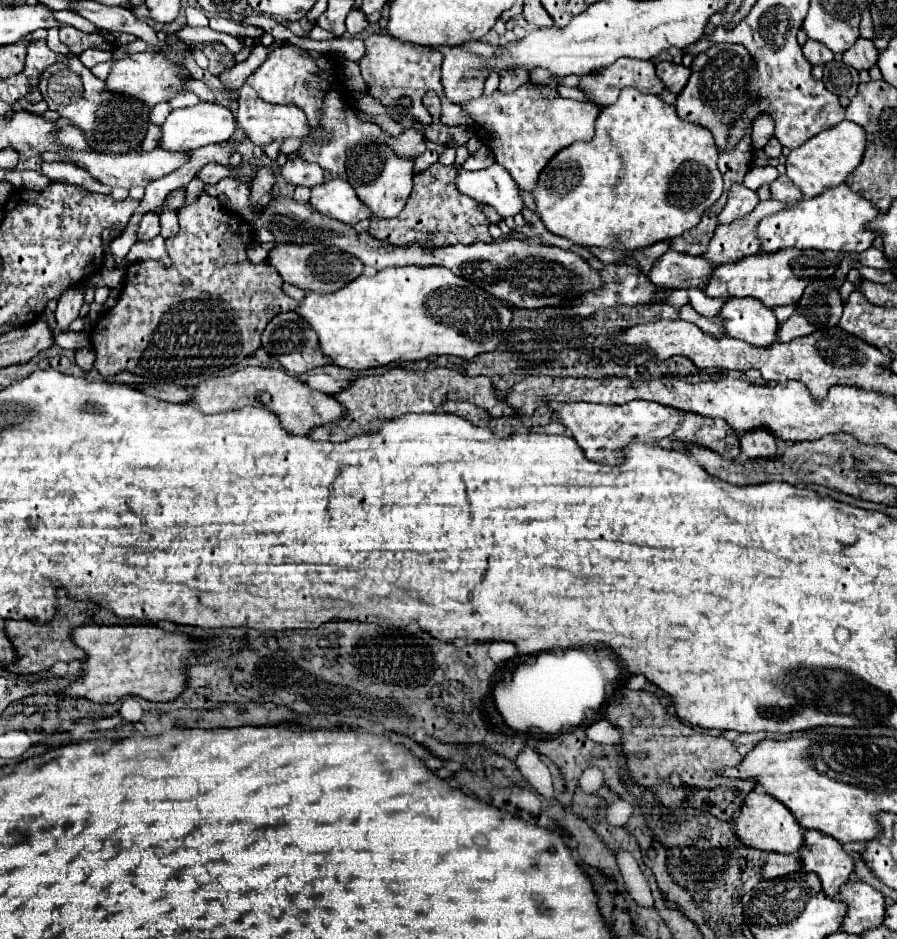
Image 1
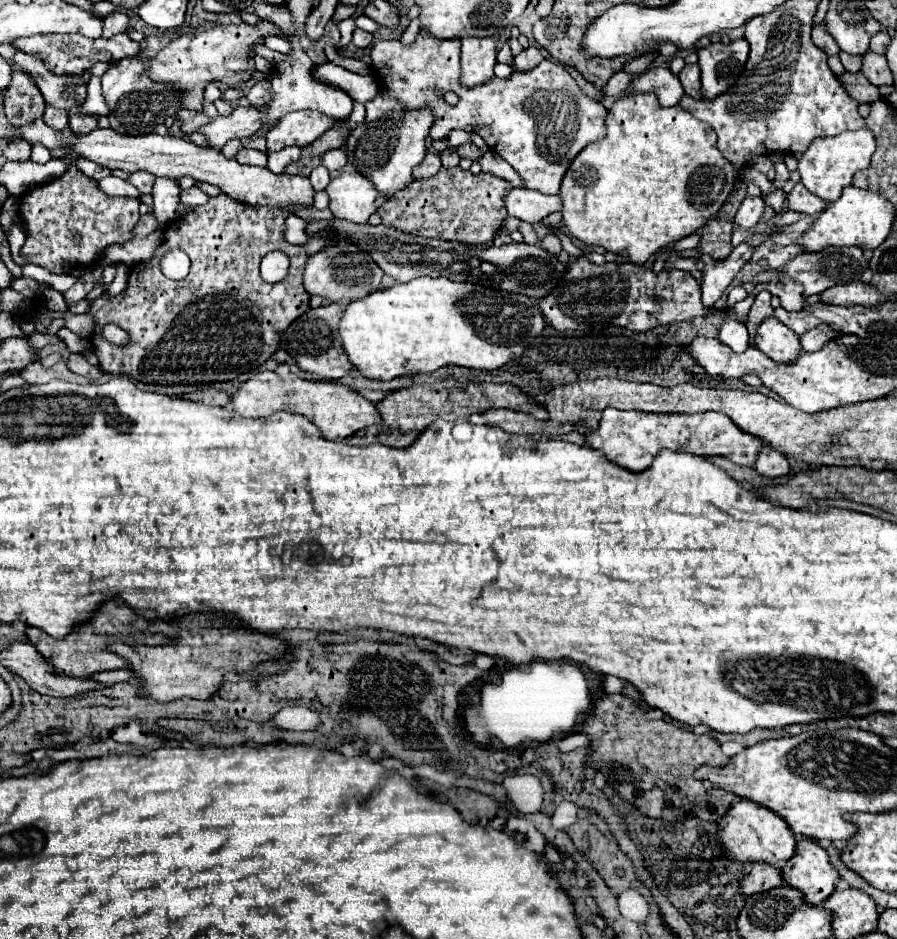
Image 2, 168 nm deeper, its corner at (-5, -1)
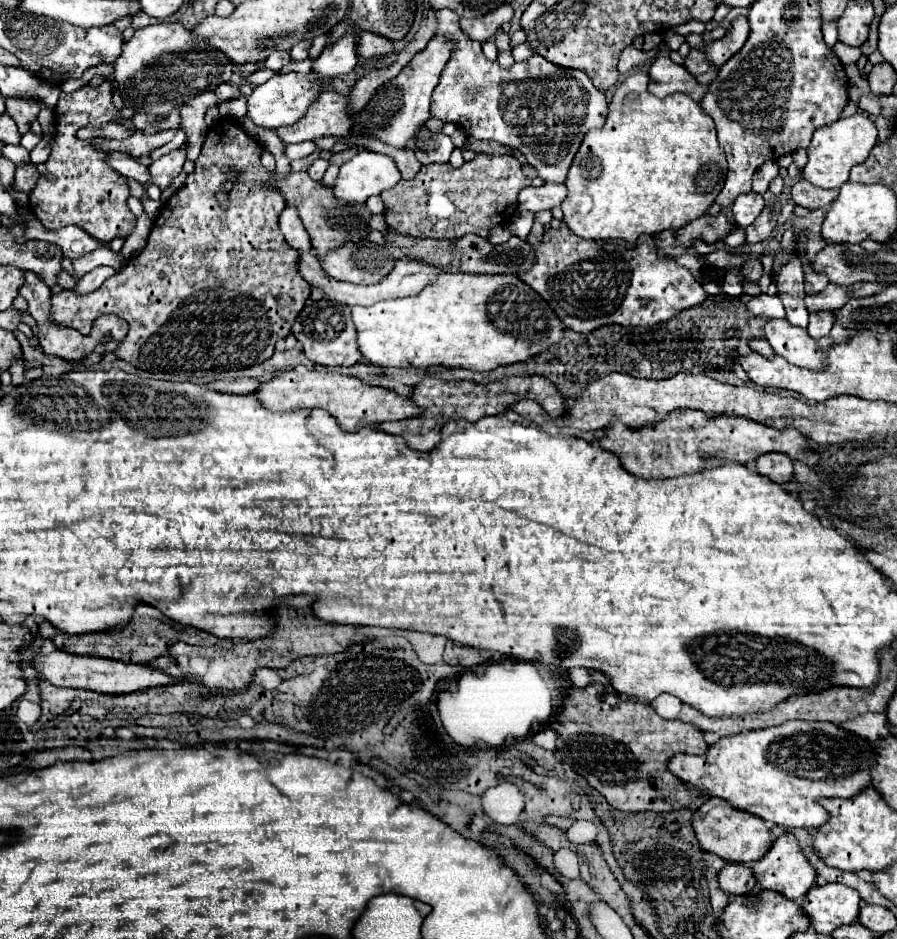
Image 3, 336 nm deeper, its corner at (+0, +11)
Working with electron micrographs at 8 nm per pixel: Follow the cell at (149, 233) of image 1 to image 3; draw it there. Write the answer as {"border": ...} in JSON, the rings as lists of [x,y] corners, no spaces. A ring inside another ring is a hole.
{"border":[[[184,146],[178,150],[172,150],[170,154],[150,164],[150,182],[156,184],[160,190],[166,190],[172,184],[172,180],[182,172],[184,162],[186,162]]]}

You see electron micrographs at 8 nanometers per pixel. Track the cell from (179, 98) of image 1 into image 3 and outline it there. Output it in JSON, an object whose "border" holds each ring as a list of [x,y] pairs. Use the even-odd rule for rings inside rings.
{"border":[[[241,96],[228,102],[224,102],[218,106],[218,110],[222,117],[239,119],[247,113],[247,99]]]}

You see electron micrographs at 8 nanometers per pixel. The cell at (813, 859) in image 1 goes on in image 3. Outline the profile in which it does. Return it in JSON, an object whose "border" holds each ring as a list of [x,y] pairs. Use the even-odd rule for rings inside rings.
{"border":[[[790,832],[782,834],[780,838],[776,838],[772,848],[768,850],[768,854],[752,864],[752,870],[754,870],[754,876],[756,876],[756,880],[758,880],[758,884],[762,888],[776,890],[776,892],[788,896],[790,900],[802,898],[816,884],[816,878],[818,878],[816,868],[808,862],[808,858],[804,856],[804,852],[798,846],[796,836],[790,834]]]}

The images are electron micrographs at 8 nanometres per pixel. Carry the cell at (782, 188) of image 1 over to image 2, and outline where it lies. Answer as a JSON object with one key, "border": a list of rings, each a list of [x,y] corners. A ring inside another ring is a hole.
{"border":[[[801,182],[795,184],[793,192],[787,196],[787,202],[789,202],[791,210],[803,212],[803,214],[819,214],[827,208],[827,202],[815,194],[811,194]]]}

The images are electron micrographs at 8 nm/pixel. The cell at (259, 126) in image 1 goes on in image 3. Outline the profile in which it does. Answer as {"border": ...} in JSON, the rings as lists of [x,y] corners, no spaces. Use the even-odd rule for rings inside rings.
{"border":[[[324,90],[296,124],[276,128],[276,134],[288,144],[322,136],[344,136],[350,126],[352,118],[346,112],[346,96],[340,96],[334,90]]]}

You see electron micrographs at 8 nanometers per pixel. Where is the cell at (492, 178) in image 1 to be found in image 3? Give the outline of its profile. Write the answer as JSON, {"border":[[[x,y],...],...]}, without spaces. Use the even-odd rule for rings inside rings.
{"border":[[[546,182],[546,184],[538,186],[538,188],[526,186],[526,188],[522,188],[518,192],[518,208],[520,210],[530,210],[530,212],[552,210],[552,208],[562,204],[564,196],[566,196],[564,184]]]}

